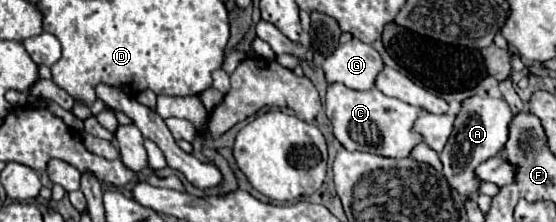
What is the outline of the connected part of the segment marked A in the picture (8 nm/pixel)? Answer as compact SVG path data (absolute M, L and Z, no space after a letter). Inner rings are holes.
M472 96L462 104L462 112L456 118L454 124L454 132L448 140L448 144L444 146L444 150L440 152L440 160L444 164L444 176L450 182L450 186L456 186L456 190L470 200L478 198L478 188L482 184L482 180L474 174L476 166L480 166L482 162L486 162L488 158L496 156L502 146L506 144L508 138L508 124L510 118L514 114L510 112L508 104L500 98L490 98L490 96Z

